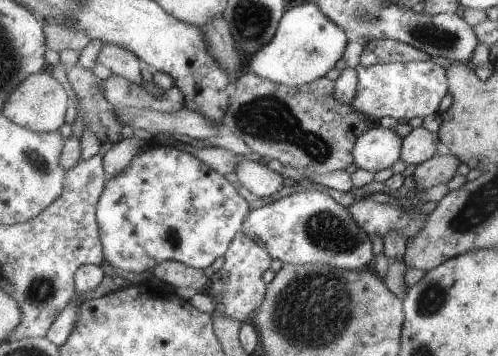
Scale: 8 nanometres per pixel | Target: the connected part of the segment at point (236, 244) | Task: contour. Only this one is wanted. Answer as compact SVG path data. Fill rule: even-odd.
M240 232L230 244L225 257L225 265L221 271L211 273L211 297L214 301L214 311L225 313L237 321L247 321L263 305L267 294L268 284L264 281L264 275L271 270L273 257L268 249L260 241L251 239L249 235Z

